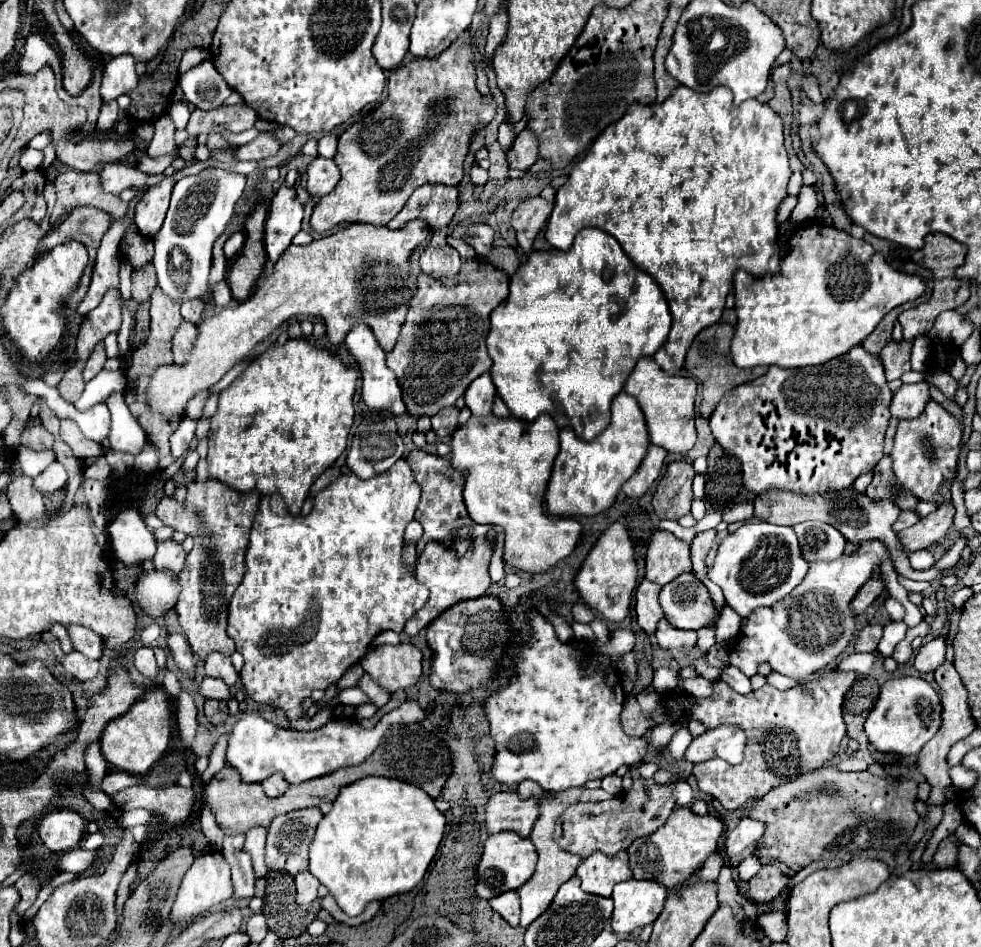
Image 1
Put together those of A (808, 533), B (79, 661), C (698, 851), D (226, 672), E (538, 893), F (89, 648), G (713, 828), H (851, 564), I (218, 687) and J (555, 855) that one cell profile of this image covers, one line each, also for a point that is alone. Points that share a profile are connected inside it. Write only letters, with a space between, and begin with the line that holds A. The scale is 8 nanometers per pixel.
A
B
C G
D
E J
F
H
I

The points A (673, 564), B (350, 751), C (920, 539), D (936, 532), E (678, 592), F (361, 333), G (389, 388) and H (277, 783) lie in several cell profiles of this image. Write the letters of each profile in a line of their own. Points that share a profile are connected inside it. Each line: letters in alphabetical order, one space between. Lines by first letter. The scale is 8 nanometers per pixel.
A
B
C D
E
F G
H

